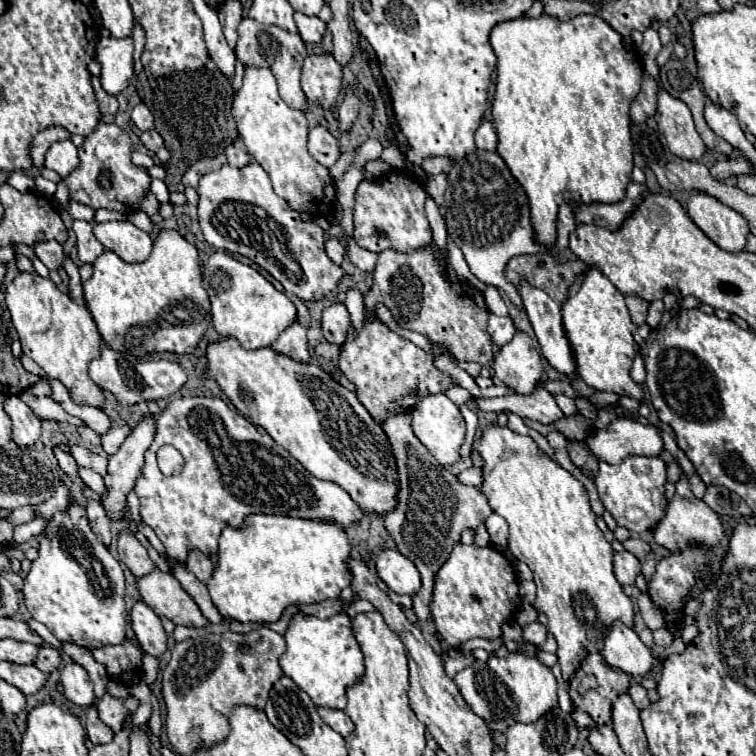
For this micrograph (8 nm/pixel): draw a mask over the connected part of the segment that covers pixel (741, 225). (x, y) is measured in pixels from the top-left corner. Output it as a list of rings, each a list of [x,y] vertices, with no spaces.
[[[696,191],[688,201],[688,217],[702,229],[720,249],[728,253],[744,251],[748,237],[748,221],[720,203],[718,199]]]

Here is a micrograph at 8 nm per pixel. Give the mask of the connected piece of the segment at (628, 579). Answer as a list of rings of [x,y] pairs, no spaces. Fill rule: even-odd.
[[[630,551],[614,553],[614,573],[620,585],[632,585],[641,572],[641,563]]]

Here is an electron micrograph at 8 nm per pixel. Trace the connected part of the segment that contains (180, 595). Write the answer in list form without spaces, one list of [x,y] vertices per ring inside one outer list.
[[[156,569],[150,575],[140,577],[138,591],[142,595],[142,601],[158,617],[166,617],[174,625],[186,625],[194,629],[208,625],[208,619],[202,615],[202,611],[198,611],[194,599],[182,591],[182,585],[170,573]]]

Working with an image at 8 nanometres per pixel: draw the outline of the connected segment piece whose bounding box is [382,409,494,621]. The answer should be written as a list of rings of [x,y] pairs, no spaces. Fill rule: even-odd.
[[[402,409],[398,413],[390,413],[382,423],[382,429],[392,443],[400,477],[398,507],[384,517],[384,525],[394,539],[396,549],[406,555],[420,571],[422,587],[412,599],[416,617],[424,621],[430,617],[430,591],[434,589],[434,571],[438,571],[438,567],[442,567],[442,563],[448,559],[452,547],[456,545],[456,541],[460,541],[460,533],[466,529],[476,529],[494,511],[480,489],[460,483],[460,479],[450,469],[440,465],[432,457],[432,453],[414,435],[410,421],[410,409]]]

